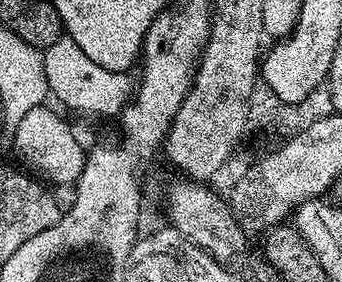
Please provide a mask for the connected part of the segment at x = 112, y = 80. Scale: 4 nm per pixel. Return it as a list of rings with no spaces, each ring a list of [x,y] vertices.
[[[63,35],[51,47],[44,49],[43,61],[48,91],[69,109],[93,116],[120,115],[123,106],[133,94],[133,80],[127,72],[105,69],[86,55],[85,50],[73,42],[71,36]]]

